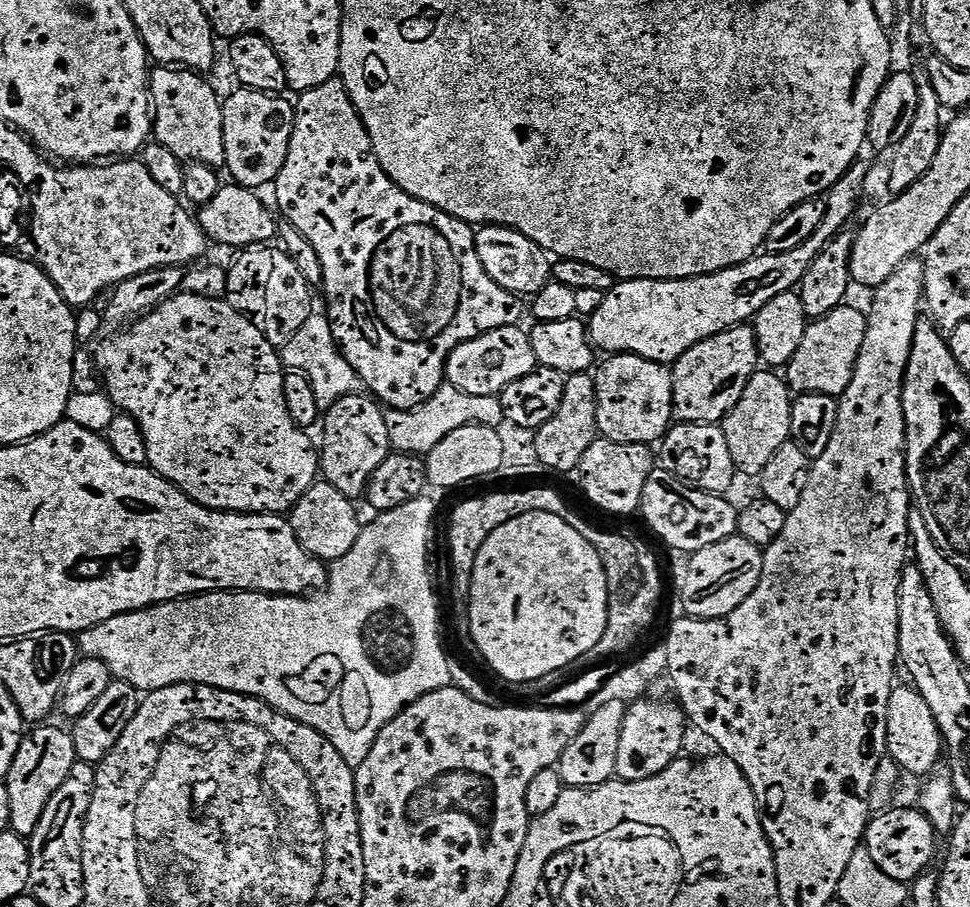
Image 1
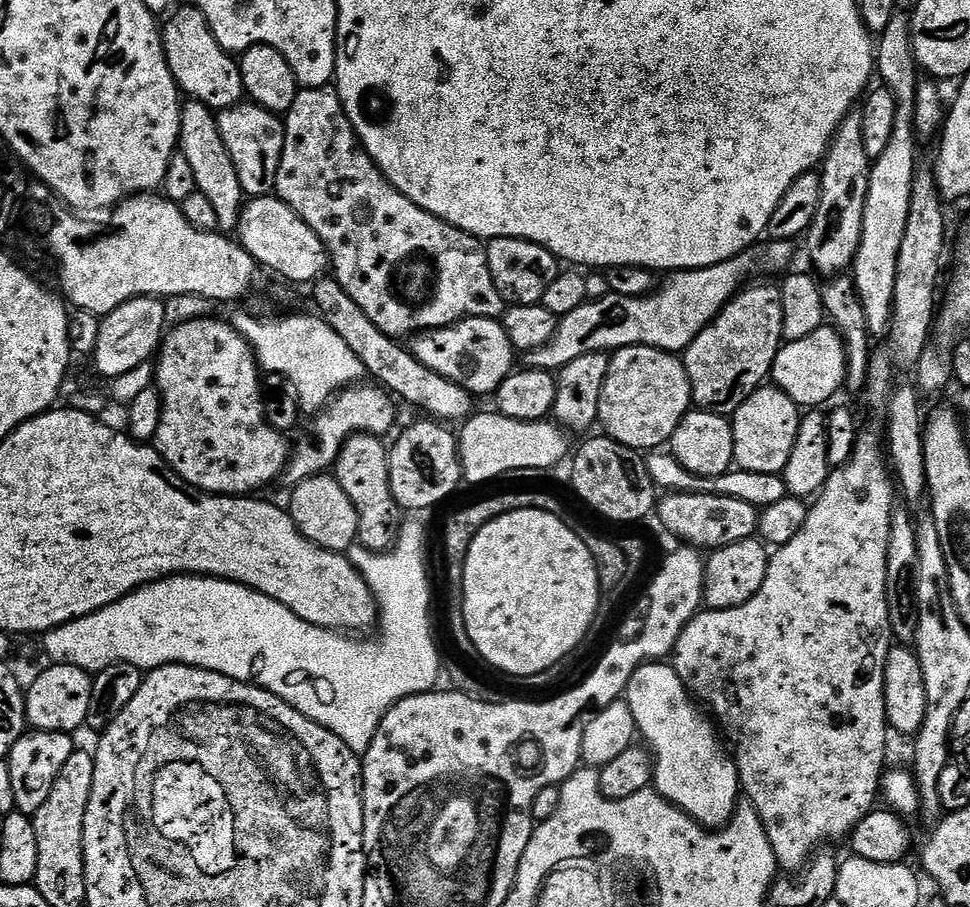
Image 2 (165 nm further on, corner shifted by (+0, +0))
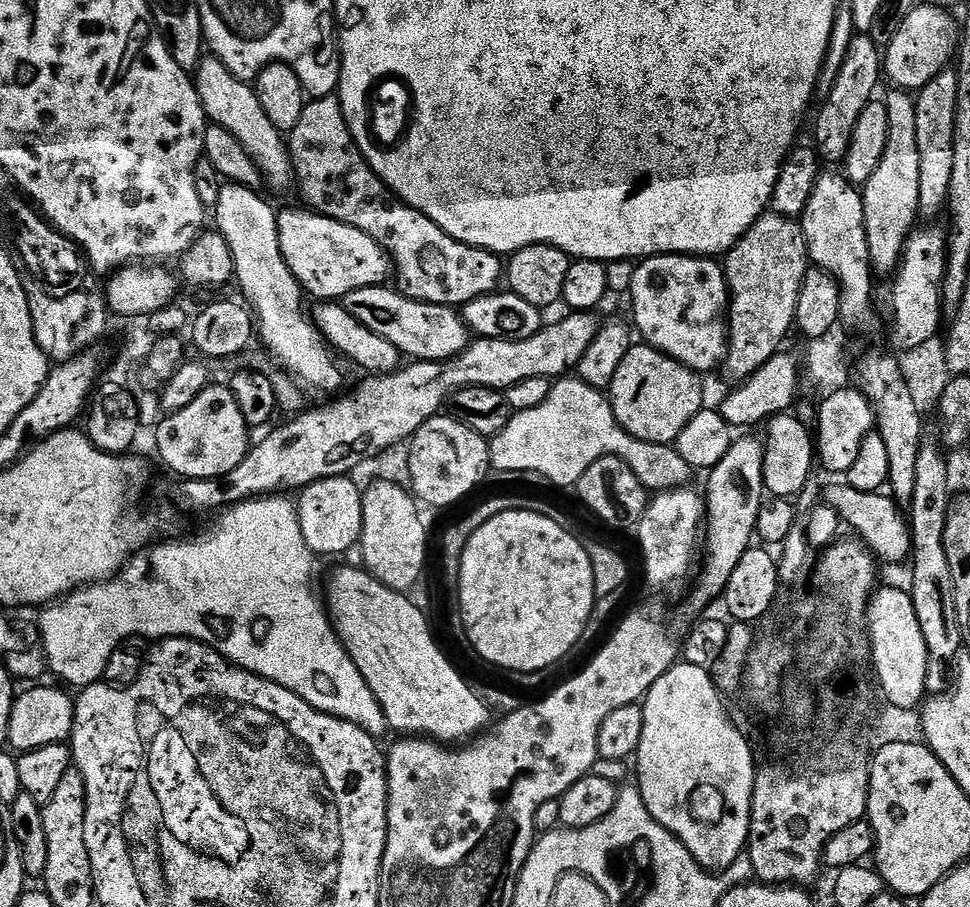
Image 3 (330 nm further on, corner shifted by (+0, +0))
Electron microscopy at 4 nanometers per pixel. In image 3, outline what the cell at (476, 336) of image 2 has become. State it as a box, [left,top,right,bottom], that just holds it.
[342,286,470,362]

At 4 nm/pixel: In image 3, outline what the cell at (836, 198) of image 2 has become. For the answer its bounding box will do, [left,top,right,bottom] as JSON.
[814,34,884,166]

